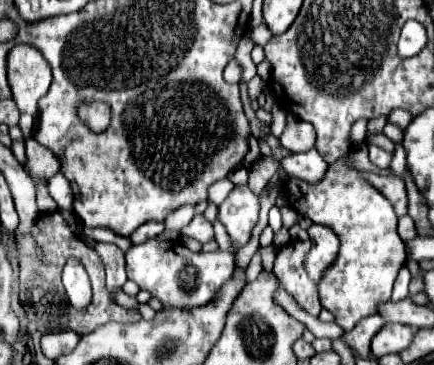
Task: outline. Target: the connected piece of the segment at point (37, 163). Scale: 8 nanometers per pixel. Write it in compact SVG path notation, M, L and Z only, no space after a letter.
M35 139L25 141L25 169L35 185L47 181L55 173L59 173L57 157L47 149L41 147Z

